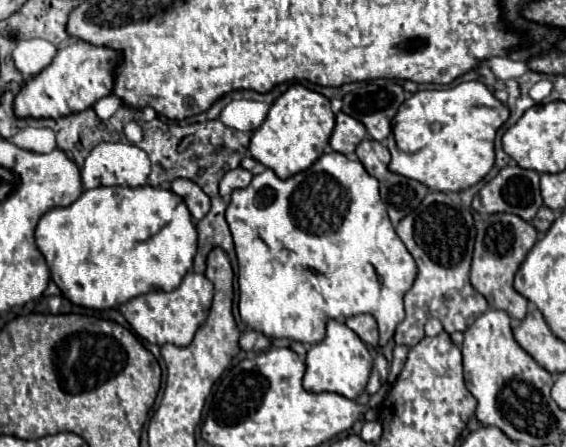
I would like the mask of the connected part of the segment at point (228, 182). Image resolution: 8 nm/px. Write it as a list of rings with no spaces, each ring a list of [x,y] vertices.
[[[240,166],[234,168],[234,170],[228,170],[224,174],[224,178],[220,180],[220,194],[222,194],[222,198],[228,202],[230,194],[234,190],[238,190],[238,188],[246,188],[250,184],[250,180],[252,180],[252,172],[244,170]]]

